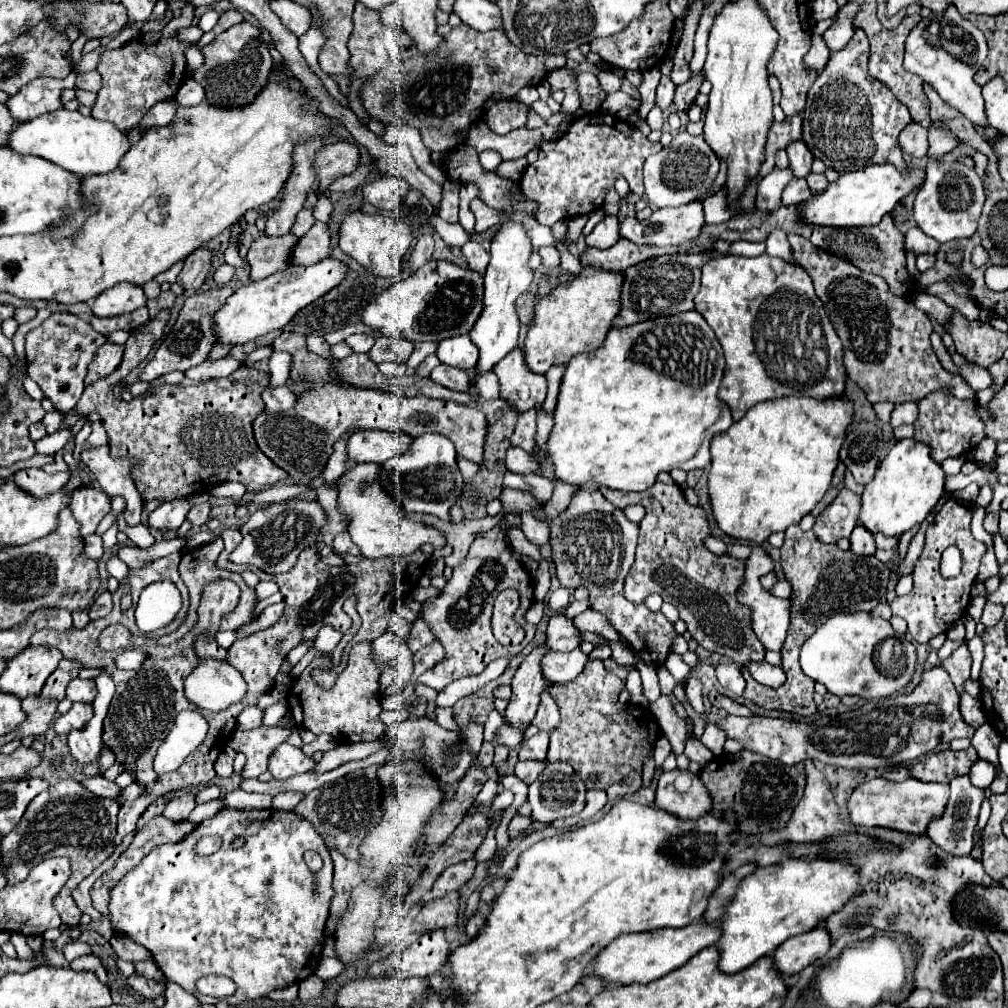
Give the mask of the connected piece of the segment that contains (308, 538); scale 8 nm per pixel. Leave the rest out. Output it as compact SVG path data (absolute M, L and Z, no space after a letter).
M290 500L280 504L270 504L254 512L242 526L240 532L244 540L238 544L238 550L230 554L234 564L250 564L268 574L288 572L296 564L296 556L310 546L320 542L320 530L328 524L328 514L318 500Z

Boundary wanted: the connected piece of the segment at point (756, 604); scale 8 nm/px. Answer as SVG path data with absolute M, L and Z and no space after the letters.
M754 546L752 554L746 560L748 568L744 568L744 584L740 586L740 592L736 594L736 598L740 600L740 604L752 608L752 630L758 636L758 640L764 644L766 650L780 650L790 626L790 602L782 600L782 598L774 598L772 594L768 594L768 590L764 590L760 586L760 577L774 569L774 564L770 560L770 556L764 552L762 546Z

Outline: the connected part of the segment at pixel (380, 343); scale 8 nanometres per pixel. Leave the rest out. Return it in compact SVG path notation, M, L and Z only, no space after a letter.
M376 338L372 350L368 356L380 364L380 362L406 362L414 350L414 344L408 340L396 340L396 338Z

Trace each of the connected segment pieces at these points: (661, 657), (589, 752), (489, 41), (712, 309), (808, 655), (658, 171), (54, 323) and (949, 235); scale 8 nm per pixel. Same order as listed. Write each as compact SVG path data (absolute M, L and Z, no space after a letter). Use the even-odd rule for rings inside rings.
M580 488L568 508L550 522L550 546L560 584L564 588L586 586L590 590L592 610L602 612L642 660L662 666L676 636L674 624L668 622L662 612L650 612L644 604L628 602L622 592L626 570L634 564L636 540L638 524L630 522L624 512L610 504L596 488ZM638 640L642 640L644 646L638 646Z
M590 660L580 676L570 682L548 686L560 710L560 724L550 732L548 762L568 762L586 786L594 790L606 790L630 772L640 772L662 734L648 706L620 704L618 696L622 690L624 682L608 672L602 660Z
M464 24L452 28L444 36L444 44L440 48L434 48L432 52L420 52L414 44L414 40L402 30L394 28L390 34L392 42L398 44L398 54L392 56L392 62L388 68L372 76L368 82L364 82L360 90L362 106L364 110L384 126L414 126L422 134L422 142L430 152L444 152L456 144L454 132L458 128L468 130L474 122L482 120L488 108L496 104L498 100L504 98L514 98L520 88L524 86L538 86L540 82L546 80L548 72L566 66L566 56L558 54L544 54L544 56L534 56L534 54L524 54L520 48L516 48L502 30L492 30L492 32L478 32L472 30ZM490 68L500 68L500 72L492 74Z
M768 254L756 258L716 256L704 264L702 286L694 300L696 310L716 332L716 338L724 348L726 368L718 396L728 404L734 420L740 420L758 402L768 402L782 396L810 396L826 400L844 394L844 348L826 316L822 302L814 294L812 280L804 268L800 270L786 264L782 258L772 258Z
M868 612L836 614L804 642L800 652L800 666L808 678L824 684L826 690L838 698L852 694L864 700L888 698L908 684L902 676L896 674L896 652L890 652L886 660L880 658L882 644L892 638L894 630L888 620Z
M680 132L672 138L670 146L662 148L658 154L646 158L644 162L644 196L648 204L654 208L664 208L664 206L682 206L704 192L710 190L716 172L720 168L720 160L716 154L710 150L706 140L702 136L690 136L686 132Z
M52 314L42 326L34 328L26 336L28 376L44 390L44 396L52 400L58 412L68 414L78 404L88 374L86 370L104 342L104 336L74 314Z
M928 160L926 182L918 190L914 200L914 210L912 210L916 226L924 234L928 234L940 244L958 238L970 238L976 232L982 206L984 206L982 180L972 168L966 168L960 162Z

